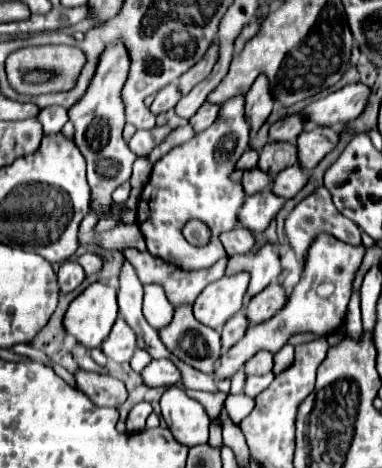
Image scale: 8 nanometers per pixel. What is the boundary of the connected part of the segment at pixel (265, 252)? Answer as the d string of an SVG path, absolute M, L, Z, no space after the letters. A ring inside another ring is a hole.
M272 244L262 246L254 258L230 258L230 270L226 270L226 276L238 274L238 272L248 272L250 274L250 284L246 290L246 296L252 298L258 292L262 292L268 284L272 284L278 274L282 272L280 266L280 256L274 250Z

